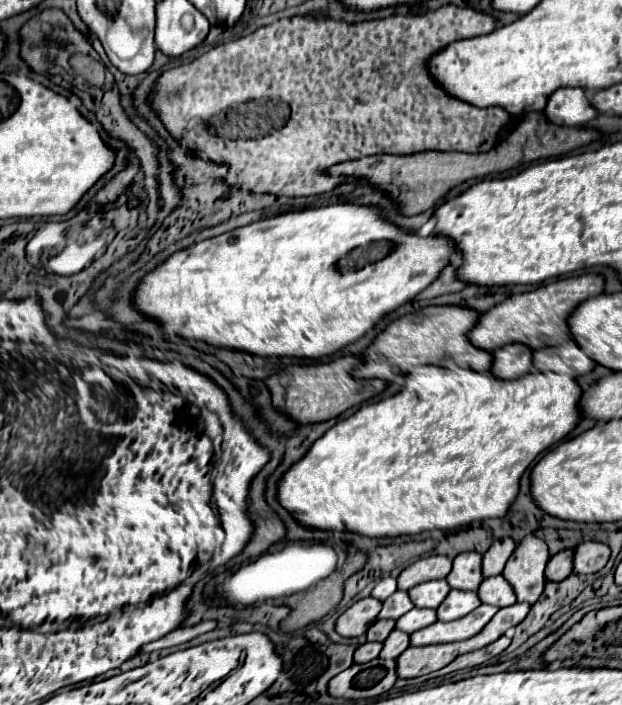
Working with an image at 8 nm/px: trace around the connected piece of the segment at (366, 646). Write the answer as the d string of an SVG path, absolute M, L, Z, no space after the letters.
M363 643L355 649L355 655L353 655L353 661L355 663L367 663L371 659L375 659L381 651L381 643Z

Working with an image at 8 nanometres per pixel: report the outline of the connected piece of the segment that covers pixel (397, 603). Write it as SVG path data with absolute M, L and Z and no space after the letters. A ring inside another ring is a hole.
M395 591L387 601L383 601L383 609L379 613L379 619L397 619L405 615L409 609L413 609L413 603L405 591Z

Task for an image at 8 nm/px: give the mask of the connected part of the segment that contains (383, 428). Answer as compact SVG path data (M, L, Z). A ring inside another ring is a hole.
M423 365L415 367L411 373L405 375L405 385L399 393L385 397L377 403L365 405L347 419L335 423L331 429L319 437L311 449L291 465L289 471L283 473L283 477L277 483L277 495L275 499L279 505L293 515L293 519L307 527L307 529L323 529L323 531L351 531L363 537L399 537L399 535L417 535L423 531L451 531L461 525L469 525L473 521L481 519L493 519L493 517L505 517L509 505L513 503L517 489L519 489L519 477L535 463L535 459L551 449L557 441L561 441L579 421L579 391L581 387L575 383L575 379L557 375L557 373L527 373L513 381L501 381L491 377L489 373L475 373L471 369L463 367L439 367L439 365Z

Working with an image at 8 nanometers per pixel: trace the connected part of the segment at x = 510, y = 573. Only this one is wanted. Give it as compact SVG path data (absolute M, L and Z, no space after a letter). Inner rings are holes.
M535 535L523 537L511 559L503 569L503 577L513 587L517 601L531 601L531 605L539 599L545 587L545 565L549 561L549 551L543 539Z

